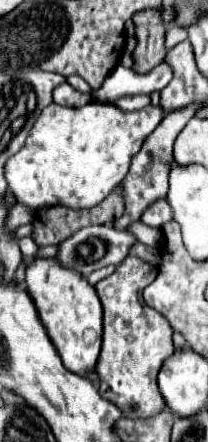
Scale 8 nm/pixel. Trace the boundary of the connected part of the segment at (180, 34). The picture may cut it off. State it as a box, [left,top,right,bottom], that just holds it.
[166,25,188,49]

